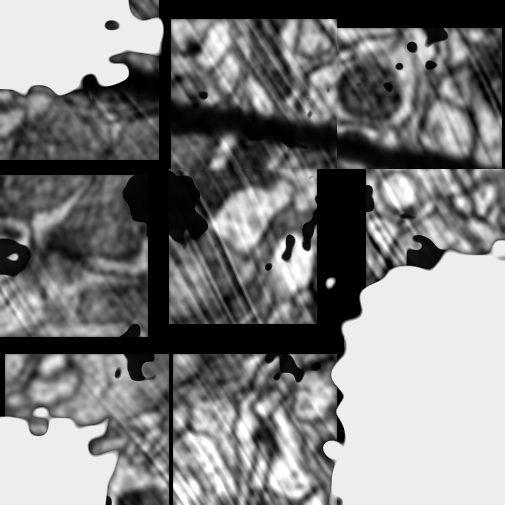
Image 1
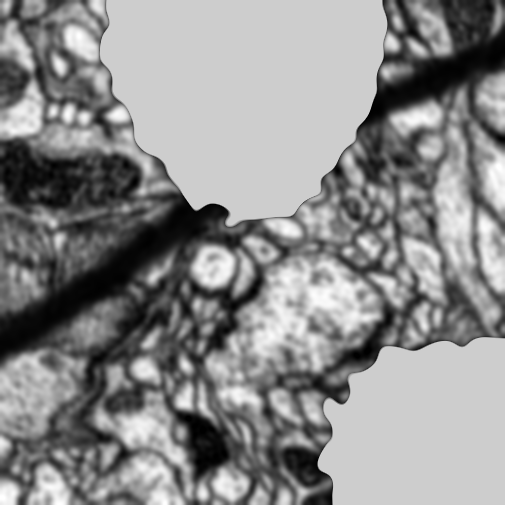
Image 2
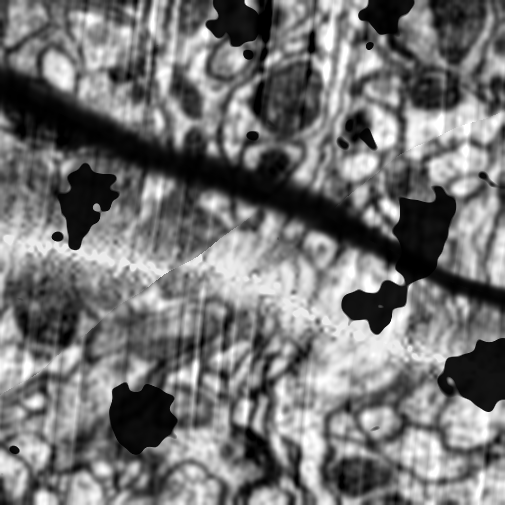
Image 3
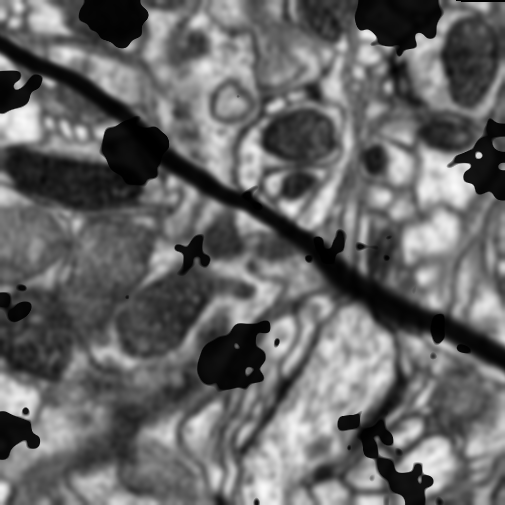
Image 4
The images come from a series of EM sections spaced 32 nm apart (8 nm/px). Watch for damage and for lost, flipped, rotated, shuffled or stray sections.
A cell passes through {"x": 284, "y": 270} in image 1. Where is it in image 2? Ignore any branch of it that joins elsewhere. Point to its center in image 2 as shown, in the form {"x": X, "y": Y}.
{"x": 213, "y": 270}

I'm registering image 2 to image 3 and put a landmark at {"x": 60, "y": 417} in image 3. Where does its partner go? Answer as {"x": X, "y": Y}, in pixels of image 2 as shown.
{"x": 5, "y": 404}

